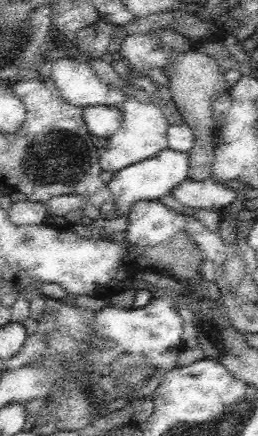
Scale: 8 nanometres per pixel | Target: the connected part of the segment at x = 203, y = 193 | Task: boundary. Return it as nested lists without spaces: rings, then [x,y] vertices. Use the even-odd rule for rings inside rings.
[[[213,177],[202,181],[187,178],[172,190],[171,195],[181,204],[190,206],[192,210],[212,208],[217,212],[241,198],[232,188],[225,188],[223,183]]]

